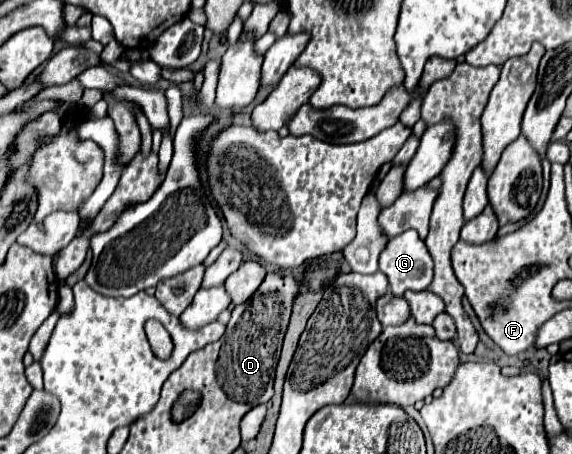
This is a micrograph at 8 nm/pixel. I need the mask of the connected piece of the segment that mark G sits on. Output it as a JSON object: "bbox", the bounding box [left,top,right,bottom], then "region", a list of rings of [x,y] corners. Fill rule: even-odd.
{"bbox":[380,229,432,297],"region":[[[414,229],[390,239],[380,255],[380,271],[388,277],[390,291],[396,297],[402,297],[404,291],[426,291],[430,287],[432,259]]]}

